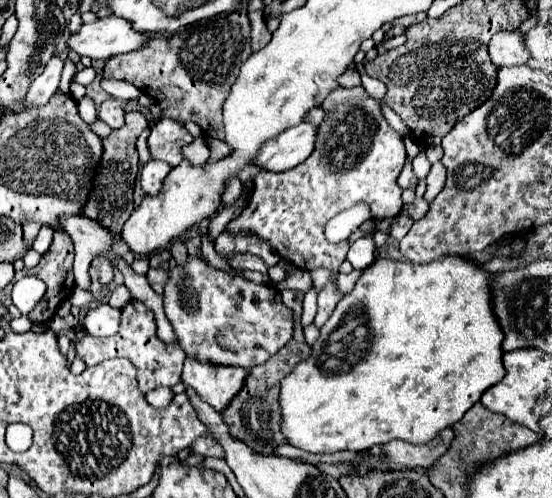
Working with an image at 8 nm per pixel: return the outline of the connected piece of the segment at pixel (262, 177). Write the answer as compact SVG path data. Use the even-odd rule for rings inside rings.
M353 87L353 89L337 89L335 91L335 107L327 111L323 123L319 125L319 143L315 143L315 151L309 159L299 163L299 167L293 167L291 171L283 173L259 173L253 181L253 193L249 199L249 205L241 211L239 217L229 221L225 231L229 231L235 237L257 237L269 243L279 257L293 263L299 269L315 269L315 267L329 267L333 277L329 279L325 287L318 295L317 312L313 325L317 329L323 327L323 323L331 317L331 311L335 309L335 303L343 297L336 286L339 267L346 260L347 251L350 247L348 240L339 243L327 243L323 237L323 227L331 217L337 213L357 205L365 203L371 209L371 215L375 219L393 219L401 213L403 201L401 201L401 187L397 185L397 177L405 165L407 153L403 147L403 139L399 133L395 133L387 121L381 115L379 103L371 99L365 89Z

